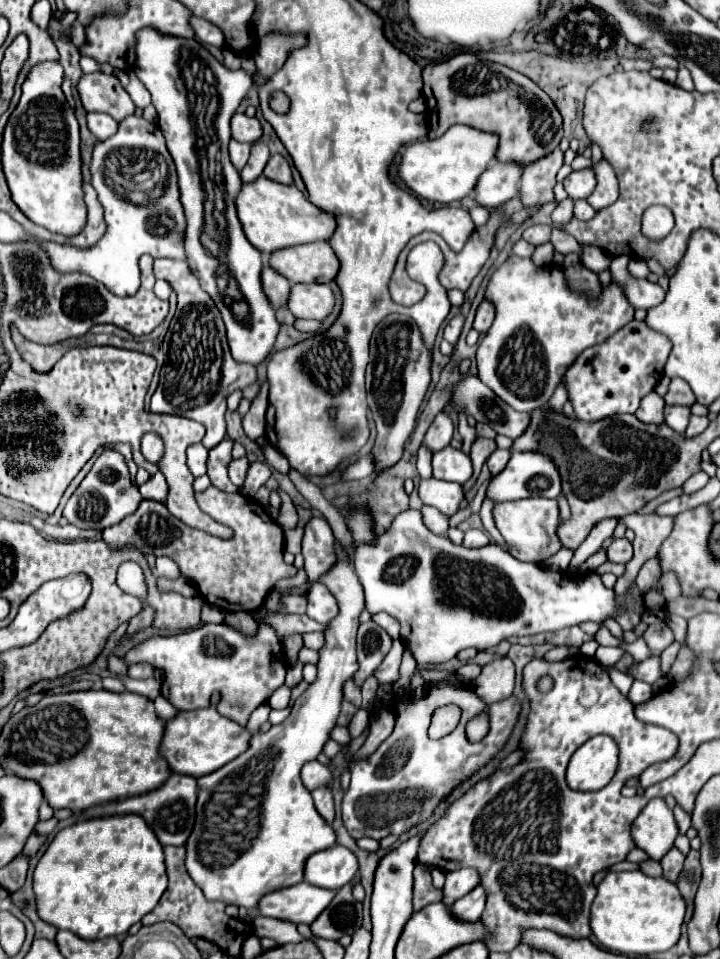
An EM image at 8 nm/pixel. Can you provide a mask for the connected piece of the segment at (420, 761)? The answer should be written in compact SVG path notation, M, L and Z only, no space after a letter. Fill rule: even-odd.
M443 684L437 688L427 688L419 700L413 700L411 696L395 696L391 700L391 708L395 712L395 728L391 736L381 742L381 746L369 758L351 758L349 762L351 784L343 796L341 816L353 838L369 836L381 840L389 834L401 836L417 824L429 820L439 802L445 800L455 786L483 768L505 746L521 712L515 696L491 704L489 734L481 742L471 744L465 736L465 724L485 708L485 702L473 692L473 686ZM449 704L461 708L461 720L451 734L431 740L427 730L433 712Z

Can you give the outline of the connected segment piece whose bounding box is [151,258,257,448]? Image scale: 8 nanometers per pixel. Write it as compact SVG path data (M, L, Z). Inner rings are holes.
M157 258L153 270L155 270L155 278L167 280L177 292L179 304L177 304L175 322L181 324L183 320L185 328L169 328L169 332L165 334L165 340L163 340L165 362L161 366L159 386L151 398L151 412L175 414L175 416L185 416L201 422L207 428L203 444L207 448L213 448L225 438L223 416L225 416L227 396L233 390L243 390L245 386L257 380L255 366L251 364L239 366L239 362L231 356L221 314L215 308L215 302L211 300L211 296L207 292L203 294L203 288L199 286L199 280L195 280L191 268L187 268L187 262Z

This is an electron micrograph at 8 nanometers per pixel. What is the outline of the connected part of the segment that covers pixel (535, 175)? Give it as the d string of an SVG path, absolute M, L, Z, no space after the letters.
M558 147L551 152L551 156L545 156L543 160L537 160L537 164L529 164L523 170L521 186L517 192L523 206L547 204L547 202L555 200L555 196L553 196L555 176L563 164L564 153Z

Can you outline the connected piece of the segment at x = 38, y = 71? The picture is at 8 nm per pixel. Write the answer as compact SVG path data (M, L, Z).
M41 62L31 68L23 82L23 96L3 132L1 162L19 210L51 232L73 236L83 230L87 212L81 190L79 124L61 92L61 82L63 66L59 62Z

